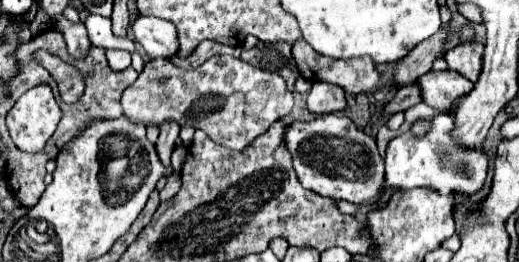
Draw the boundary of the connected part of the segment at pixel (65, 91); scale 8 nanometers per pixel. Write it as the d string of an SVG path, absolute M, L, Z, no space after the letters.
M38 50L34 58L38 60L38 64L44 64L44 68L54 76L54 80L58 82L60 98L66 104L72 104L80 98L80 92L84 92L84 82L80 76L76 76L76 70L72 70L72 66L66 66L66 62L60 62L60 58L52 56L46 50Z

